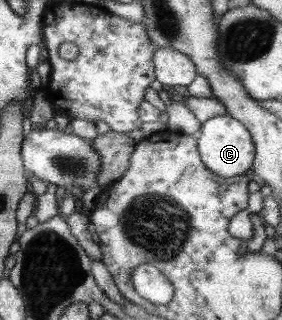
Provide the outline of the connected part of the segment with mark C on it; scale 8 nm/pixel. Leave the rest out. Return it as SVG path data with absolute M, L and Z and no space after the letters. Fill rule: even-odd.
M217 115L200 124L200 133L197 136L198 151L203 164L219 177L231 178L251 172L254 155L254 143L249 132L241 122L231 115Z

